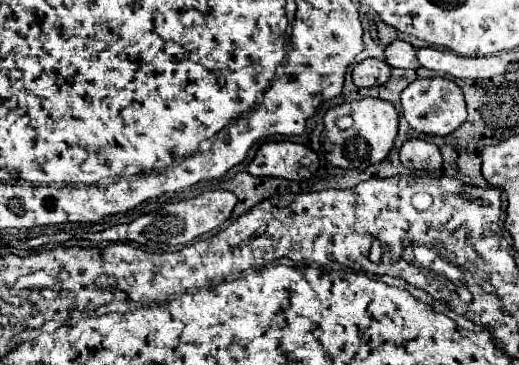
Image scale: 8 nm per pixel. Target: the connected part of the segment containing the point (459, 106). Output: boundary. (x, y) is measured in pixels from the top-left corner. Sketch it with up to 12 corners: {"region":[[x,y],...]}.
{"region":[[444,77],[402,91],[410,127],[448,135],[466,121],[462,89]]}

